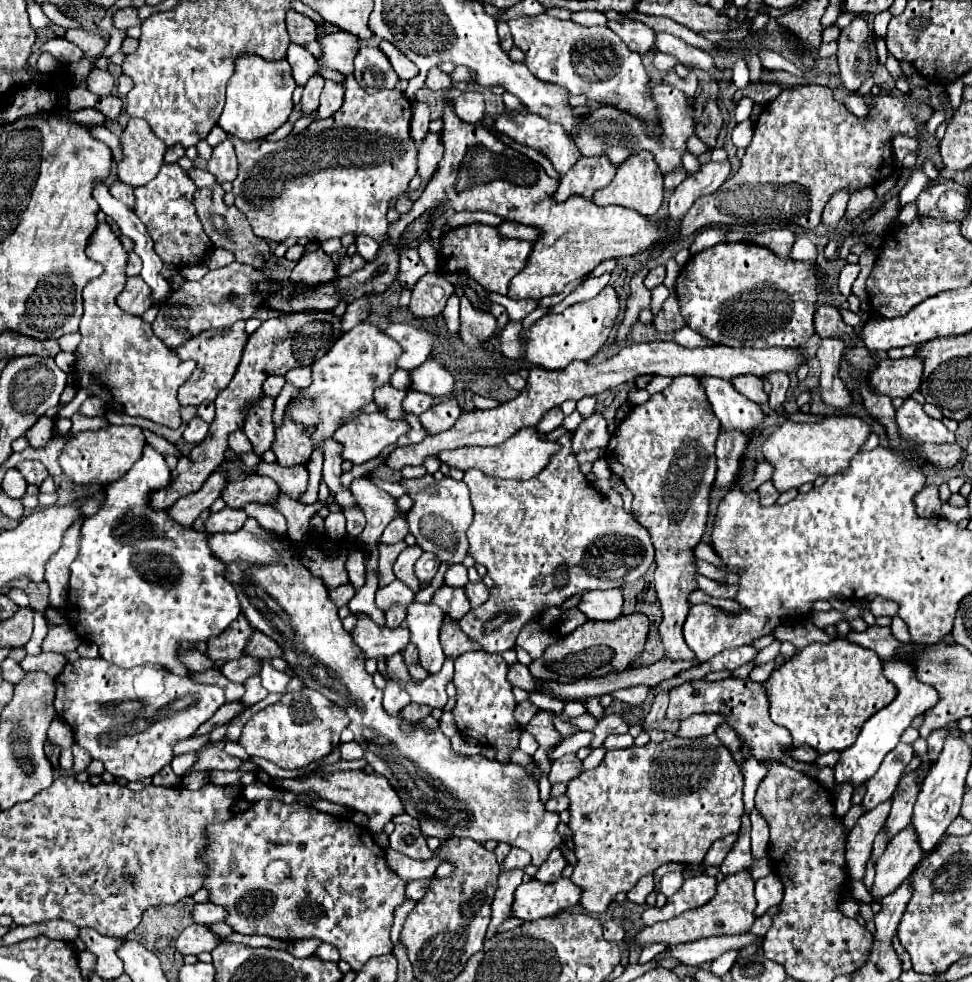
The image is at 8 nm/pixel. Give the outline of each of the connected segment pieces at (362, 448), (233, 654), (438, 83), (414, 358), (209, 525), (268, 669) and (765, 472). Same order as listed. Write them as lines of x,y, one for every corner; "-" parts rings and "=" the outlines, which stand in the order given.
360,414
358,418
342,424
334,438
342,446
342,458
352,464
364,464
382,454
390,444
396,444
408,424
402,420
388,420
384,414
=
240,614
236,618
236,622
232,622
232,626
228,626
228,630
224,630
224,634
220,634
220,638
212,638
212,642
208,642
206,658
210,658
210,660
242,658
242,650
244,650
246,642
250,640
250,634
252,634
252,628
250,628
248,620
244,618
244,614
=
432,68
428,72
428,78
426,78
426,84
424,84
428,90
448,90
452,86
452,78
448,74
444,74
440,68
=
390,324
384,334
388,334
390,338
394,338
396,342
400,342
402,354
400,354
400,362
396,362
398,368
404,370
414,370
416,366
420,366
430,350
432,344
436,340
436,334
430,334
428,328
414,328
408,324
=
224,508
220,512
214,512
208,516
208,520
204,520
204,530
208,530
208,534
216,534
216,532
236,532
244,526
246,522
246,514
244,510
230,510
=
260,660
260,680
268,692
284,692
286,684
290,682
290,676
284,672
278,672
270,664
270,660
=
765,460
757,463
753,479
743,488
743,491
750,492
758,489
760,485
770,480
773,470
773,466

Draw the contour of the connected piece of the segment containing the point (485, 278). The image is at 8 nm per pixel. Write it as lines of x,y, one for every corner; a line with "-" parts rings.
468,224
468,226
452,228
450,232
446,232
440,238
438,272
442,272
442,274
466,272
472,280
476,280
488,292
506,294
510,280
522,270
530,252
532,252
532,242
500,238
500,234
496,234
494,226

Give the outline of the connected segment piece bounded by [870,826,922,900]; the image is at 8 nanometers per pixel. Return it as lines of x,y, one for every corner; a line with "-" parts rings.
908,826
888,842
882,858
876,860
876,878
870,888
872,898
882,900
886,894
892,894
914,872
920,858
916,834

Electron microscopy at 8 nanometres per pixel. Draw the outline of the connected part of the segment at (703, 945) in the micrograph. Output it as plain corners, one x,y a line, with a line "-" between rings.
752,934
710,936
710,938
696,940
696,942
686,942
686,944
670,946
658,958
674,956
674,958
678,958
680,962
684,962
688,966
700,966
700,964
708,964
708,962
716,960
720,954
724,954
724,952
728,952
732,948
746,948
748,944
754,944
756,940
760,940
760,938
752,936

